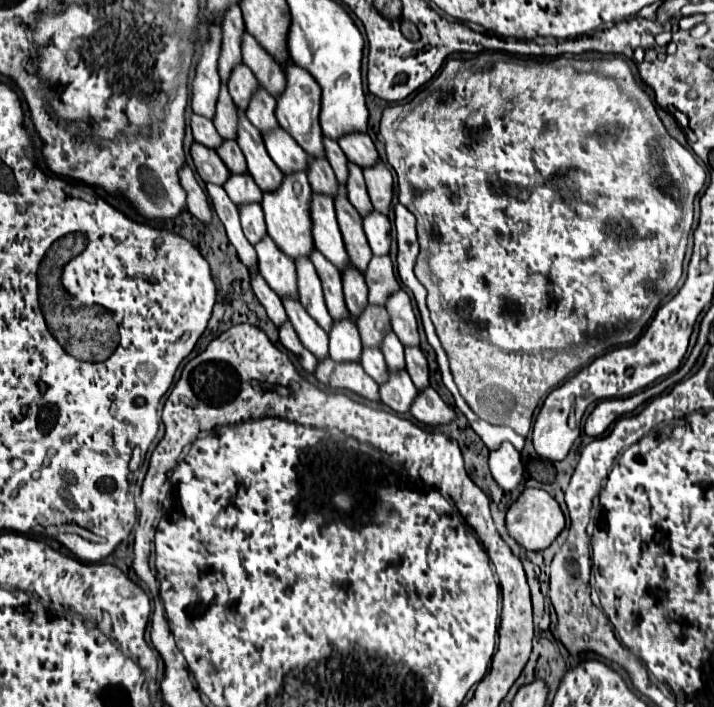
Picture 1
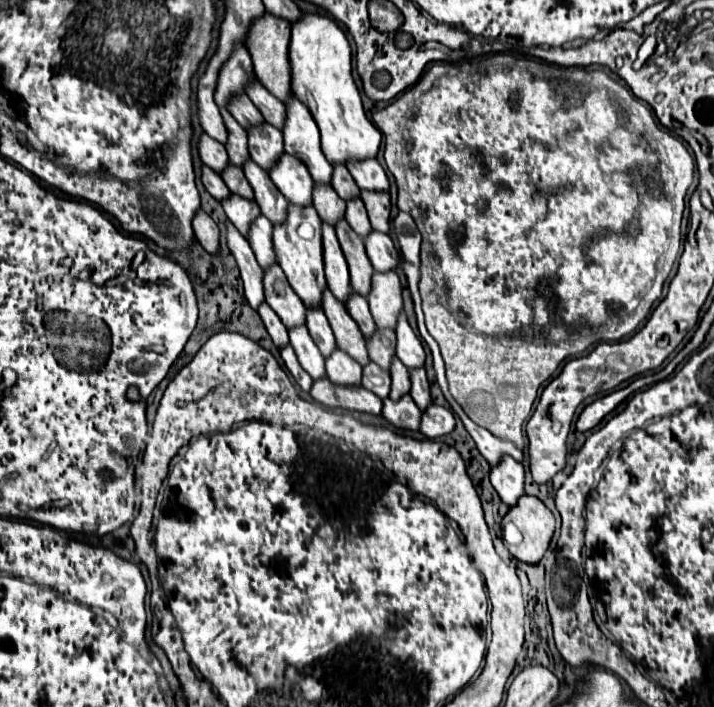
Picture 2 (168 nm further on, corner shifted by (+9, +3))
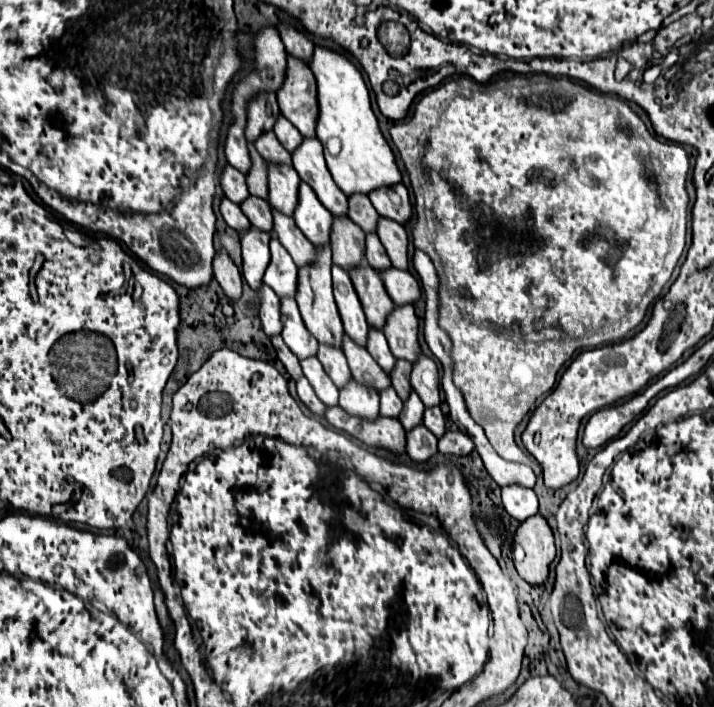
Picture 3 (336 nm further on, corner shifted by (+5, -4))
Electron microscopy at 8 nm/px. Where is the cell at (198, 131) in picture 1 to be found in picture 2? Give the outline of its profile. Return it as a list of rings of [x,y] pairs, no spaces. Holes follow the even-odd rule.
[[[202,135],[200,137],[200,143],[198,143],[198,153],[202,157],[202,161],[212,169],[216,171],[218,175],[230,165],[230,159],[228,159],[228,153],[226,153],[226,147],[218,141],[214,141],[210,135]]]

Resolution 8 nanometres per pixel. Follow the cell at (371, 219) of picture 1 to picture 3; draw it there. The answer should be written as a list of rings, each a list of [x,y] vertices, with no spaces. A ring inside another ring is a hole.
[[[394,266],[380,272],[382,282],[394,300],[394,304],[412,304],[422,296],[416,278],[408,270],[398,270]]]

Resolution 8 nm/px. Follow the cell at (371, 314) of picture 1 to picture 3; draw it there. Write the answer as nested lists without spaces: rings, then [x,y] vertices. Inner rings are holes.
[[[396,360],[396,366],[392,368],[392,372],[388,374],[392,380],[392,388],[396,390],[396,394],[406,400],[410,394],[410,370],[412,364],[406,360]]]

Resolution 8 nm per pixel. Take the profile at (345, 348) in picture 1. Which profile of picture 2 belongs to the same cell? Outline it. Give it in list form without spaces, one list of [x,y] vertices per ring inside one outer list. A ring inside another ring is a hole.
[[[338,349],[328,357],[326,373],[334,385],[342,385],[342,387],[360,387],[362,385],[362,367],[350,355],[346,355]]]

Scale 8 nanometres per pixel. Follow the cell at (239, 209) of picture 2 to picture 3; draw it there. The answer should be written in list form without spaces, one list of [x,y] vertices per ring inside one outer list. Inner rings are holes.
[[[250,226],[240,234],[240,242],[242,242],[242,260],[244,260],[242,276],[252,290],[258,290],[258,286],[262,284],[262,274],[270,262],[270,250],[268,250],[270,234]]]

